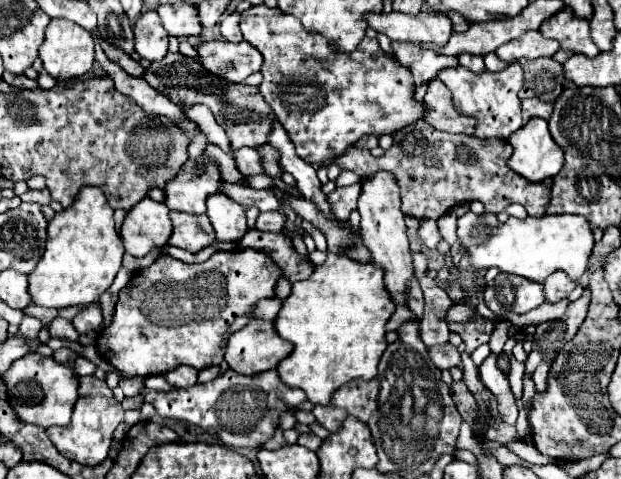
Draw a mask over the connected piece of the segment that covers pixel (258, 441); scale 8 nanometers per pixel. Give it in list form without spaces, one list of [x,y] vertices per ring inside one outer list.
[[[227,369],[209,383],[195,383],[189,389],[171,389],[167,393],[143,387],[141,395],[145,403],[155,407],[157,415],[187,421],[199,425],[205,431],[215,431],[223,445],[235,449],[261,449],[279,427],[279,417],[287,411],[297,413],[299,407],[307,401],[307,395],[301,389],[283,385],[275,369],[257,375],[239,375],[233,369]]]

